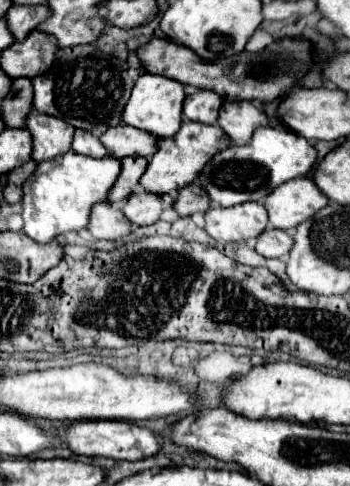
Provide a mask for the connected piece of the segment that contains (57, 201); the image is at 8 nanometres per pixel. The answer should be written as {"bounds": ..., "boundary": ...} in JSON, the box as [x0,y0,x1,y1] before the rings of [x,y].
{"bounds":[22,151,120,243],"boundary":[[[68,151],[62,159],[54,157],[36,165],[36,171],[22,185],[22,219],[24,233],[38,243],[48,243],[66,231],[80,231],[88,223],[94,203],[106,201],[110,187],[120,173],[120,159],[102,157],[92,159]]]}

